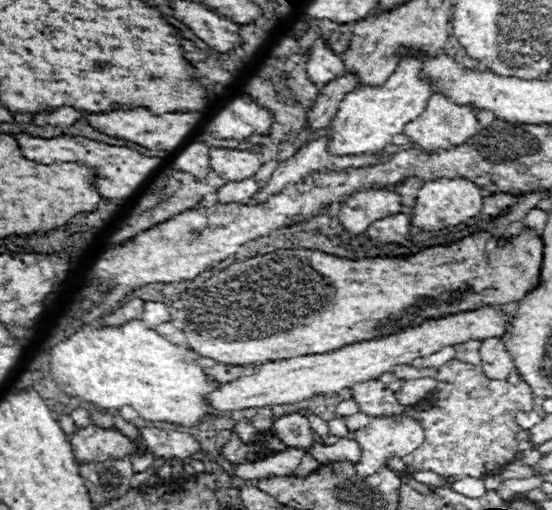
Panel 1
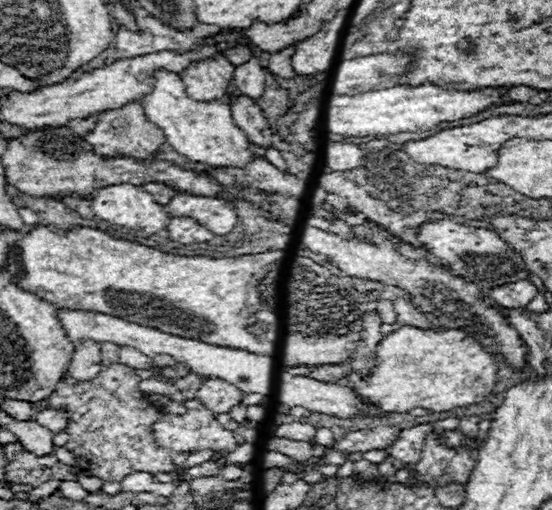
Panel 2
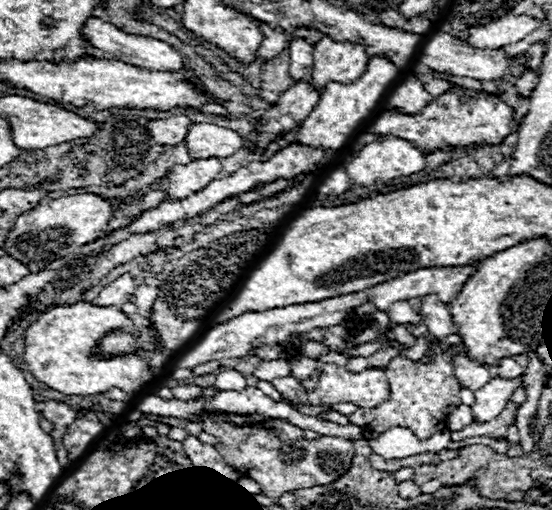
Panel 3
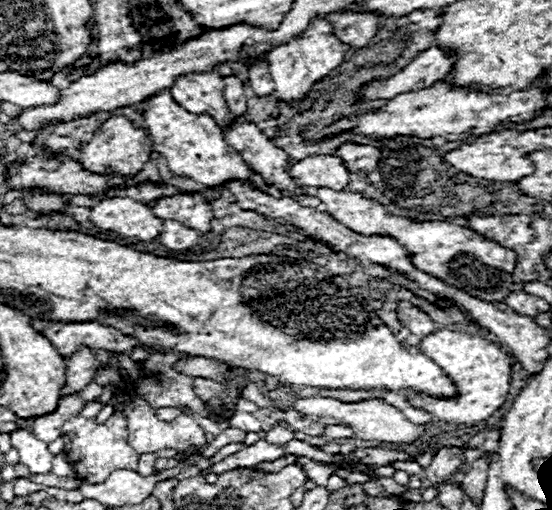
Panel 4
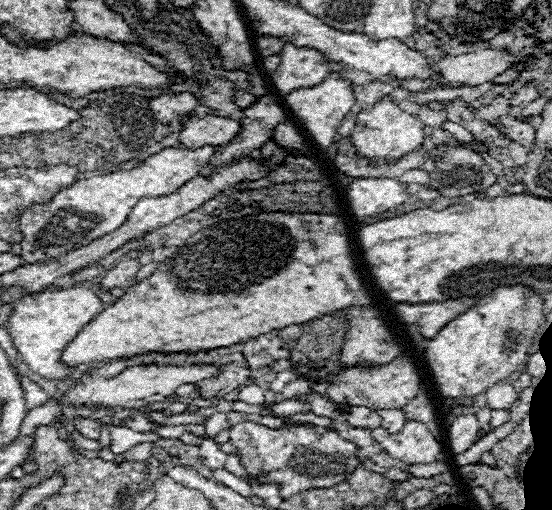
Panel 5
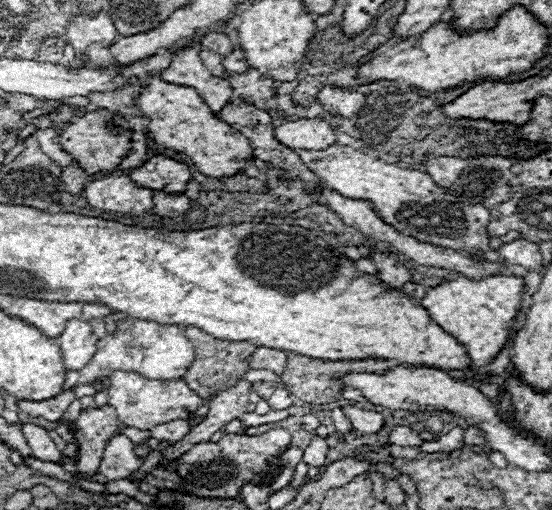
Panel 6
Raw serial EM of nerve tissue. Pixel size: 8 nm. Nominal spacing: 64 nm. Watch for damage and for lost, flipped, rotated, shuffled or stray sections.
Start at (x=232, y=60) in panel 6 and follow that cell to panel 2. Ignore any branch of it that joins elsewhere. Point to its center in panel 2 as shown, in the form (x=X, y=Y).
(x=280, y=65)

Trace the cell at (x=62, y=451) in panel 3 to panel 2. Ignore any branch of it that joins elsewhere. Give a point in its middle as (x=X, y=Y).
(x=469, y=426)

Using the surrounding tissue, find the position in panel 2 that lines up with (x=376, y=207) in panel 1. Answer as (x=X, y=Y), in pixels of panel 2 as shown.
(x=196, y=214)

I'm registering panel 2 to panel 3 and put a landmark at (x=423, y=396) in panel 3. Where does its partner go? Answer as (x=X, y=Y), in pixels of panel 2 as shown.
(x=110, y=438)

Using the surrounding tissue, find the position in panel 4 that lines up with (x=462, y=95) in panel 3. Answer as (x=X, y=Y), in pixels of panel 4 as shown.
(x=46, y=149)

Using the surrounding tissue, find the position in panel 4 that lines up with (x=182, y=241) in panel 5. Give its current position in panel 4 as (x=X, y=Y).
(x=349, y=283)

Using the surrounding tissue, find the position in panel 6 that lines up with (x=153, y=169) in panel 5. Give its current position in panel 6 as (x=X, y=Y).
(x=359, y=169)

